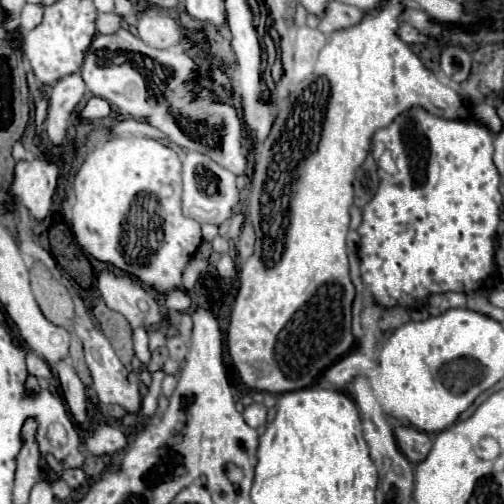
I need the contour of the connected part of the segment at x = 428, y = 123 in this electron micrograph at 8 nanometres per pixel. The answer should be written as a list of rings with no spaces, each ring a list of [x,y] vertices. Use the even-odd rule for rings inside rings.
[[[415,106],[409,108],[407,112],[399,114],[387,128],[381,128],[373,134],[373,158],[379,160],[379,156],[389,150],[393,154],[393,160],[397,164],[397,174],[387,174],[383,170],[379,170],[379,188],[375,192],[375,196],[363,206],[363,222],[357,228],[357,234],[361,236],[361,248],[359,248],[359,260],[361,260],[361,280],[365,290],[373,296],[373,300],[381,306],[381,308],[395,308],[395,306],[403,306],[403,308],[415,308],[425,304],[425,300],[431,294],[445,294],[445,292],[461,292],[461,294],[469,294],[473,290],[477,290],[479,286],[495,286],[495,234],[497,234],[497,224],[499,224],[499,208],[501,208],[501,194],[499,194],[499,172],[493,164],[493,132],[477,122],[475,118],[465,118],[465,120],[445,120],[439,116],[429,114],[425,108]]]

